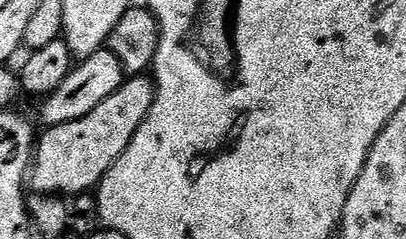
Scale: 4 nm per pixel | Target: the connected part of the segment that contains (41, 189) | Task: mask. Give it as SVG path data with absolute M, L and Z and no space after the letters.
M146 74L132 75L117 89L117 93L109 93L93 113L85 113L85 117L77 117L77 121L62 123L56 127L47 127L38 136L35 148L35 158L31 160L31 170L29 172L29 187L35 195L58 195L60 197L72 197L79 195L82 191L98 188L99 183L109 173L109 169L125 153L129 141L141 129L145 117L149 117L149 109L153 109L155 100L154 82Z

